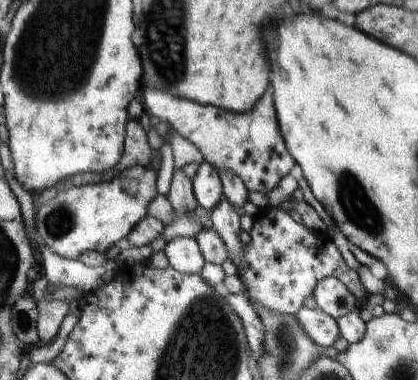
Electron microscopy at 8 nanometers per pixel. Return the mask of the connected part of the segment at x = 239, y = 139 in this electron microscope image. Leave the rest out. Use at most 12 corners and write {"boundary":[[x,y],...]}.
{"boundary":[[269,86],[245,113],[140,90],[149,116],[265,195],[297,165]]}

